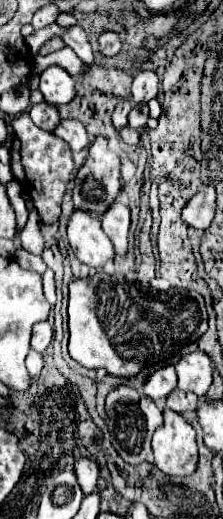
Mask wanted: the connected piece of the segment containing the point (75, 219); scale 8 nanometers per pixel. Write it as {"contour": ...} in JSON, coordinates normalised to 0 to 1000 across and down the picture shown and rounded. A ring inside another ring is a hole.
{"contour":[[[327,405],[300,432],[300,459],[336,493],[408,516],[453,516],[516,489],[498,462],[453,443],[444,412],[390,412],[390,405]]]}

